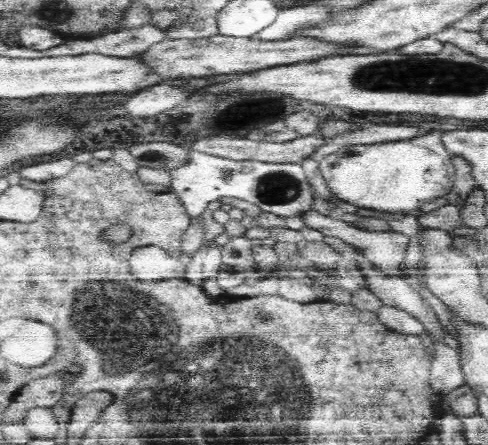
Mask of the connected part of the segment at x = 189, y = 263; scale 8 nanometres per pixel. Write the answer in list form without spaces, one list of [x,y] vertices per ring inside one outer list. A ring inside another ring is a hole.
[[[202,240],[200,248],[185,261],[186,278],[195,284],[202,284],[204,279],[215,278],[222,267],[221,244],[216,240]]]

